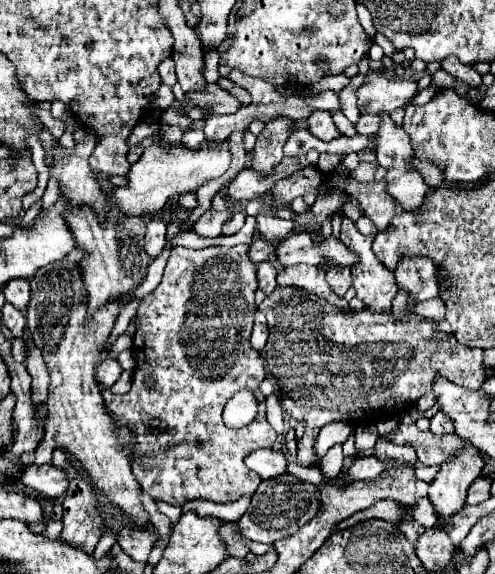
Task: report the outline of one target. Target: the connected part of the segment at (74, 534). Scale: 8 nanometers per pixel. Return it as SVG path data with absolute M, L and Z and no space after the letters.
M84 478L70 480L68 492L64 494L64 528L60 532L60 540L64 544L70 544L74 548L82 548L86 554L94 550L102 536L104 522L94 512L94 488L90 488L90 482Z

